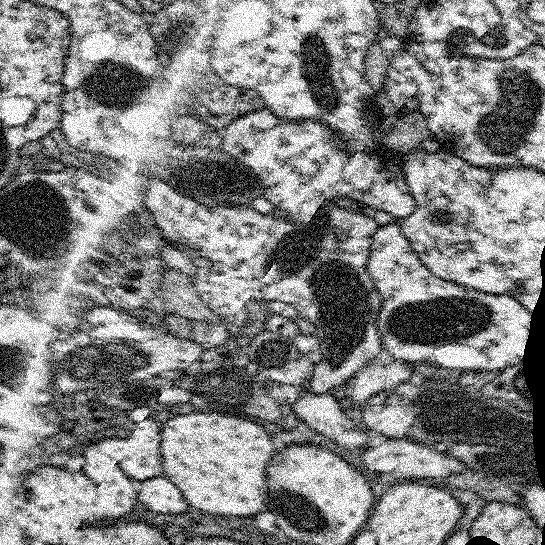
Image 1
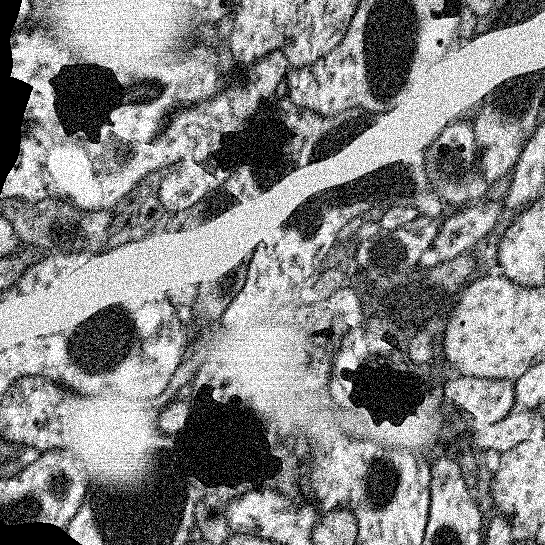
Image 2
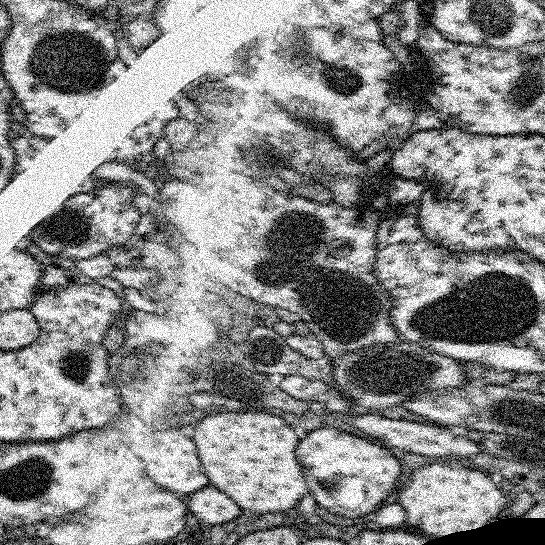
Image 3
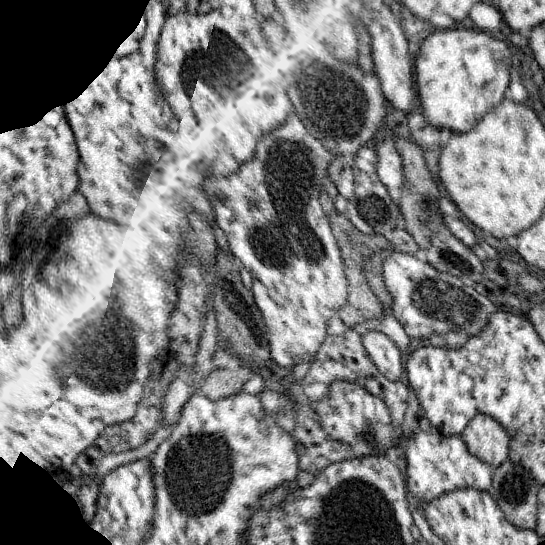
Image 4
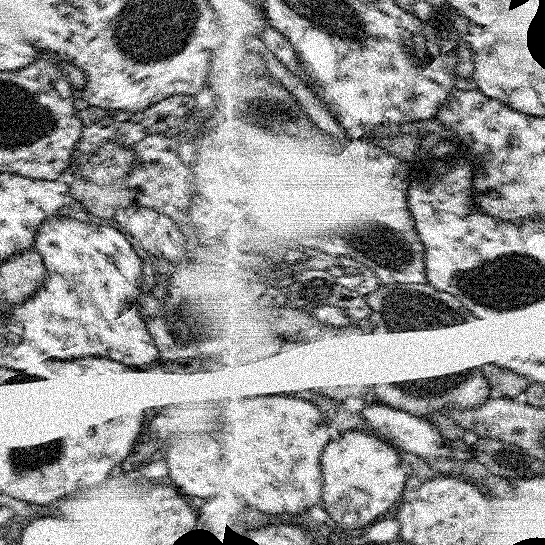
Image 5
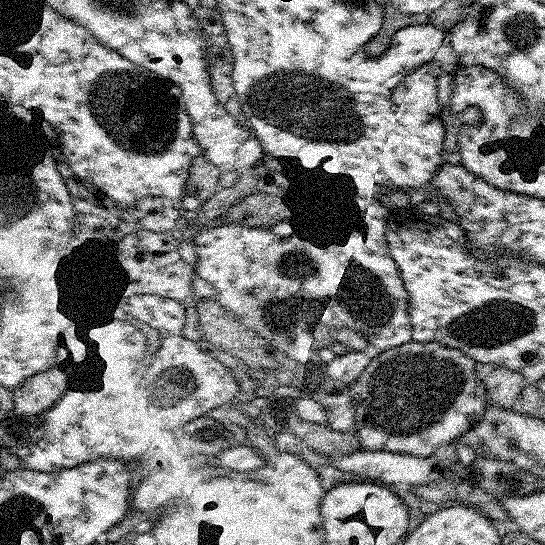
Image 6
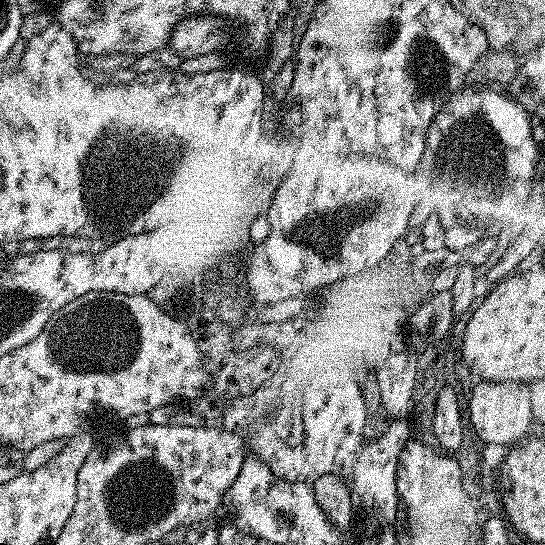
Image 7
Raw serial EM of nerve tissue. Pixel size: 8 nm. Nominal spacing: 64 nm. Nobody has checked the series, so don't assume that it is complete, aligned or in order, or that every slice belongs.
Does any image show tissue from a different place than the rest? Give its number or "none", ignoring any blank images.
none

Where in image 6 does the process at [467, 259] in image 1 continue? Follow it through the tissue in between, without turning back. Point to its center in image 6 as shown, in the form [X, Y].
[499, 224]

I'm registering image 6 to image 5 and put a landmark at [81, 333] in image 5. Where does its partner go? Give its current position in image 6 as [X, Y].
[97, 425]

